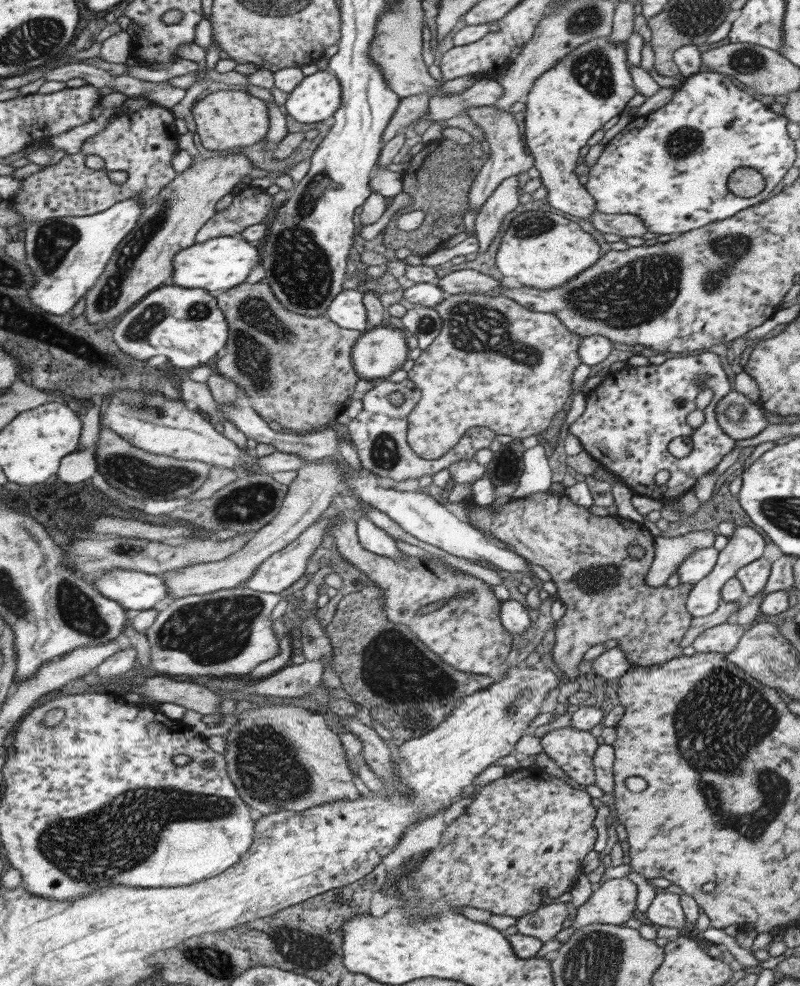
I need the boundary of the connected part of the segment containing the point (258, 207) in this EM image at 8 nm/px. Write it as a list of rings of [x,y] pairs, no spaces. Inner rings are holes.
[[[248,185],[233,196],[225,209],[215,211],[199,229],[196,241],[239,236],[243,229],[260,223],[267,216],[270,204],[271,195],[259,187]]]

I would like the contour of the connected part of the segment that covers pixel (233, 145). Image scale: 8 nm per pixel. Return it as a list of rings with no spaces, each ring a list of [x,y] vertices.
[[[221,90],[207,94],[190,108],[200,146],[207,150],[237,150],[265,137],[269,113],[265,102],[239,90]]]

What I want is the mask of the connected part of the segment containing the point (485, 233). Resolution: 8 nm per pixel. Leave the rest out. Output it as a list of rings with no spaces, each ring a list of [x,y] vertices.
[[[517,177],[503,179],[487,197],[475,215],[474,236],[478,240],[478,252],[483,252],[499,232],[503,216],[509,214],[518,203]]]

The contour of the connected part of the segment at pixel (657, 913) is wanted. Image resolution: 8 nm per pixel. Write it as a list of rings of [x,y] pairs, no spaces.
[[[670,892],[657,893],[649,903],[645,916],[652,925],[671,927],[688,932],[688,925],[680,908],[680,895]]]

